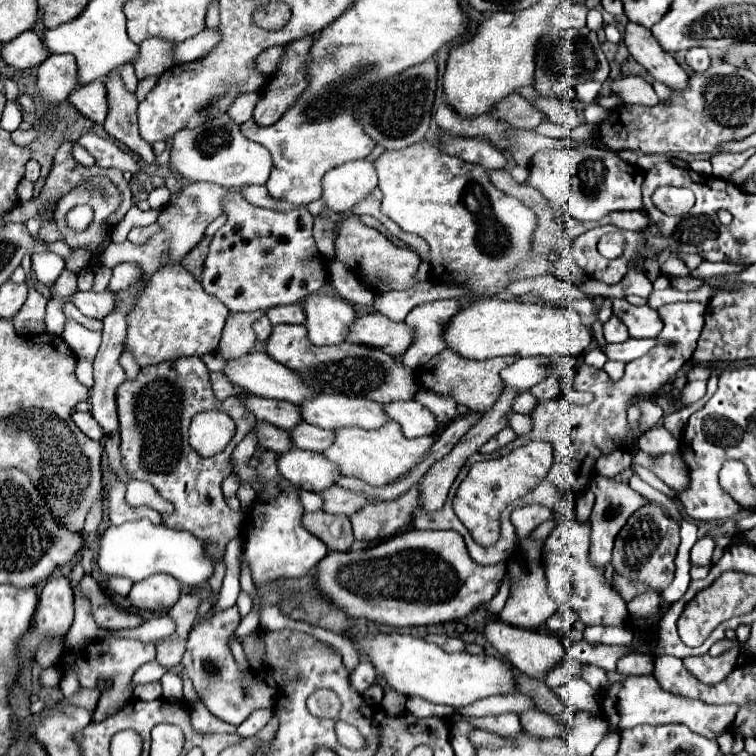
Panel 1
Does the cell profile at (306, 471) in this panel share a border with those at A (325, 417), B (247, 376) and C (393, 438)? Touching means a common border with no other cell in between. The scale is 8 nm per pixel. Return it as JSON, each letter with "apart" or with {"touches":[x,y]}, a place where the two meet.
{"A":"apart","B":"apart","C":{"touches":[331,462]}}

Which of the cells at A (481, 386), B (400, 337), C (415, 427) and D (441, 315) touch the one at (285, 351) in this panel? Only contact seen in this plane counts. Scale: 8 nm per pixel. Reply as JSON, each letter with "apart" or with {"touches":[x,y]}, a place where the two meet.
{"A":{"touches":[415,378]},"B":{"touches":[370,346]},"C":{"touches":[397,400]},"D":{"touches":[405,366]}}

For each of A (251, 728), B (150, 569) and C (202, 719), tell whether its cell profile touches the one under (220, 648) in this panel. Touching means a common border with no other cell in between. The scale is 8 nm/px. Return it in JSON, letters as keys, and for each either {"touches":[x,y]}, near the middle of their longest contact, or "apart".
{"A":{"touches":[252,712]},"B":"apart","C":{"touches":[216,716]}}

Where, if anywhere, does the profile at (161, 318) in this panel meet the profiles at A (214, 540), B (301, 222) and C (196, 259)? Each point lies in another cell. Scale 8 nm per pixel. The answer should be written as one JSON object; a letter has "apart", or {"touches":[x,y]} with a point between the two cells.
{"A":{"touches":[171,360]},"B":{"touches":[212,294]},"C":{"touches":[189,272]}}

